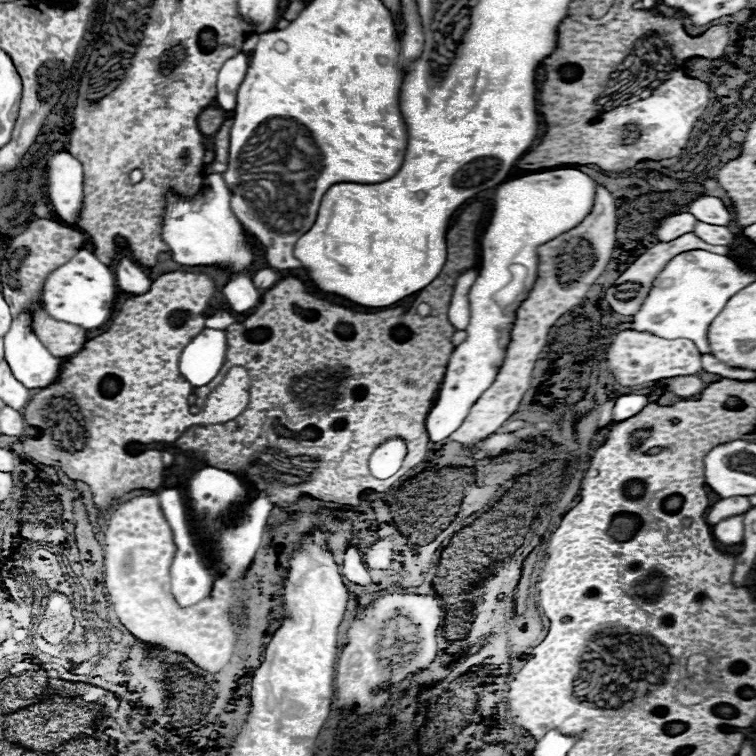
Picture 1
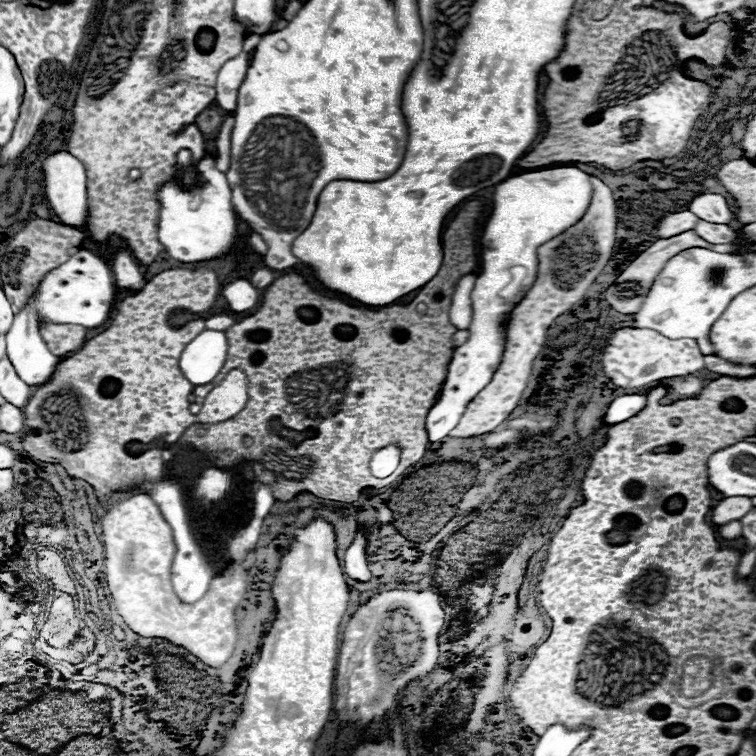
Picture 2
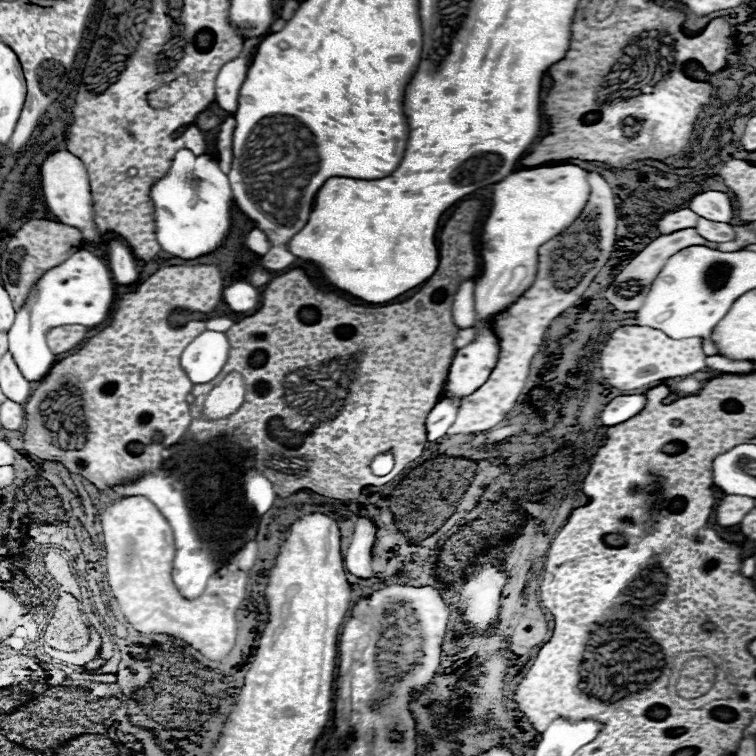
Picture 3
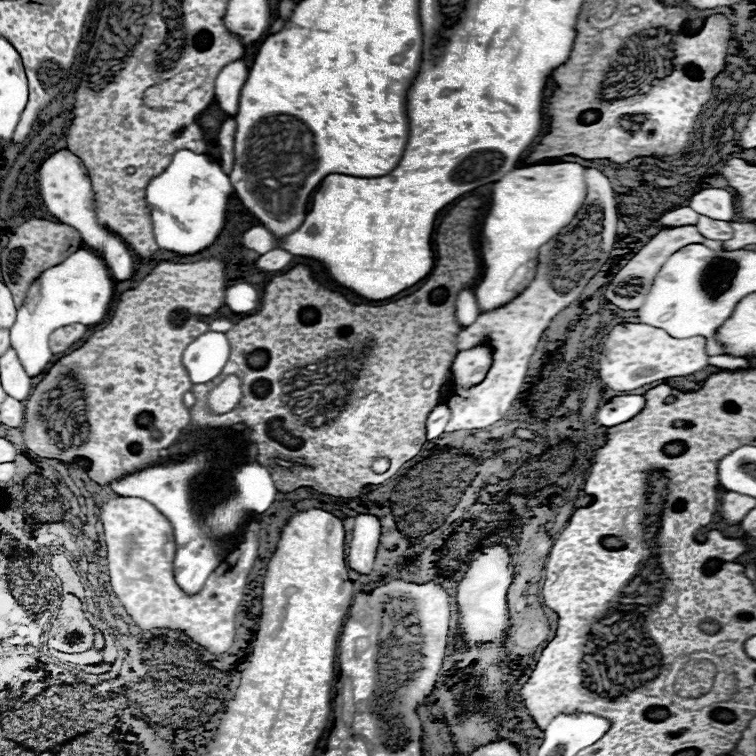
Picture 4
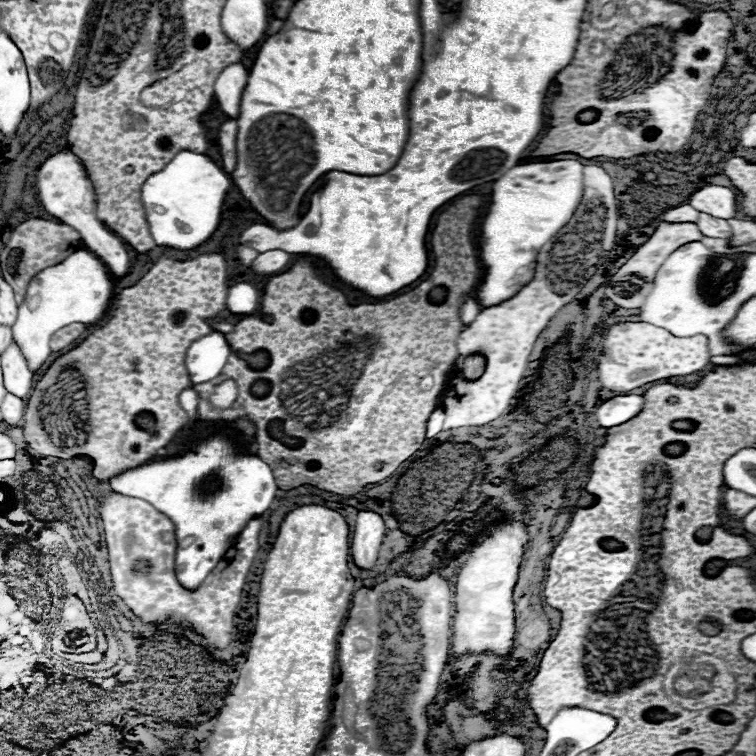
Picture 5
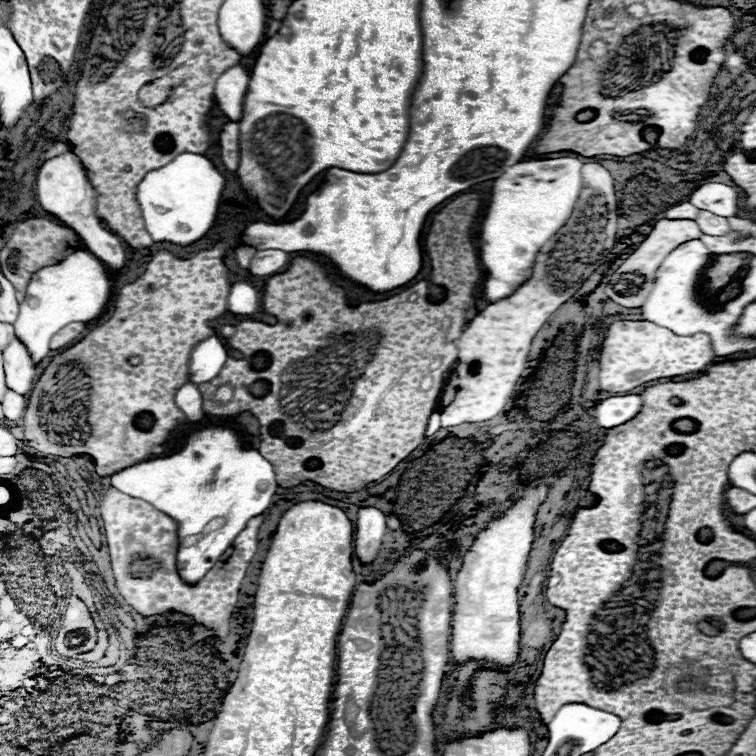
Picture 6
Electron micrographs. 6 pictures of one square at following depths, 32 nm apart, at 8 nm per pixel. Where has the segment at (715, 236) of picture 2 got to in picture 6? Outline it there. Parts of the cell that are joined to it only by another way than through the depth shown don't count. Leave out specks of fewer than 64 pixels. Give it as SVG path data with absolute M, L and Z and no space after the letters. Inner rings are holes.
M700 210L696 222L698 222L700 230L702 230L704 234L708 234L708 236L726 236L726 234L730 232L728 220L726 220L726 218L718 218L718 216L710 214L710 212L702 212L702 210Z

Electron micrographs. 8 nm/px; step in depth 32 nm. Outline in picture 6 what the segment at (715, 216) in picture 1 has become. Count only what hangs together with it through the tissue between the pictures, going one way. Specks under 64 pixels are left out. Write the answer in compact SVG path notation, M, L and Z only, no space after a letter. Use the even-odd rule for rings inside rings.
M716 182L702 184L690 194L690 202L700 210L724 218L736 216L738 212L738 192L726 184L716 184Z

